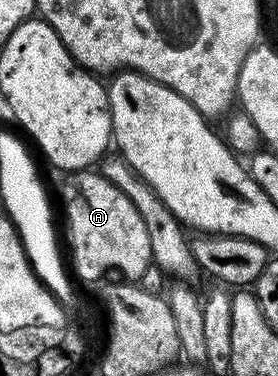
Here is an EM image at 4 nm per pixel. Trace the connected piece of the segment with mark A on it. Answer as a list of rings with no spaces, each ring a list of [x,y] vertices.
[[[76,173],[71,179],[72,184],[64,191],[64,219],[68,222],[68,243],[72,246],[70,267],[74,275],[76,270],[76,275],[80,279],[100,281],[107,276],[104,275],[107,271],[117,271],[120,274],[117,276],[125,280],[139,281],[146,272],[146,267],[153,262],[150,228],[144,223],[139,209],[100,173]]]

